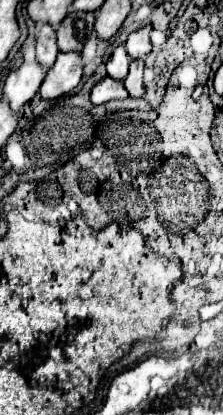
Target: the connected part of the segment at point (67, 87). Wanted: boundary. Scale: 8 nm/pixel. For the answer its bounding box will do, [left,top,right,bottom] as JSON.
[40,52,82,100]

